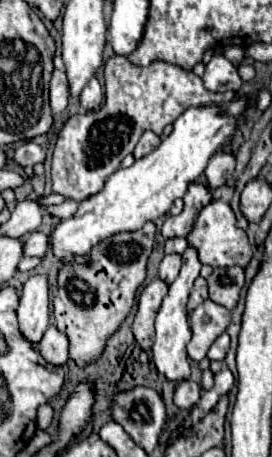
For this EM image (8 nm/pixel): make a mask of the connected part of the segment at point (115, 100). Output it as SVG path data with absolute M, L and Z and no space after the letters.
M114 56L104 64L106 102L100 110L84 116L70 116L58 134L52 158L52 192L82 202L98 194L108 176L120 168L126 154L132 154L136 142L146 130L162 134L166 124L186 108L202 108L202 104L230 104L236 92L208 92L194 72L178 68L162 60L150 66L134 66L126 56Z

